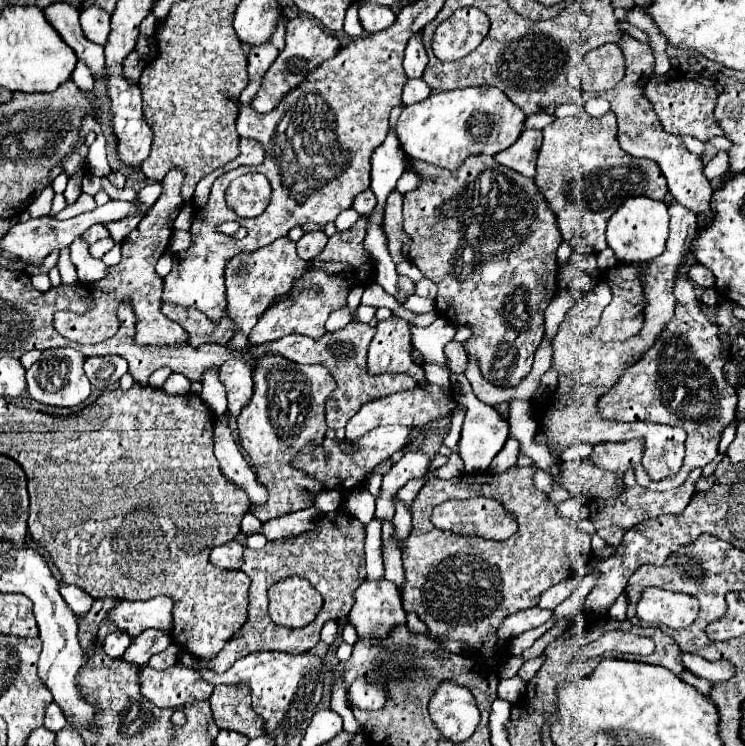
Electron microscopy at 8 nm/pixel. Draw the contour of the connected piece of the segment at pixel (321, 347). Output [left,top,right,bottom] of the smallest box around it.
[250,322,416,428]

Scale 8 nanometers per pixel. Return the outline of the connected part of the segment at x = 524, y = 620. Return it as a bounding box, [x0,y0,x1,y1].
[496,606,552,642]

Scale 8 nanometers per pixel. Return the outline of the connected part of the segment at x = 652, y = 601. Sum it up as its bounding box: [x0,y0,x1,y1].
[638,588,698,628]

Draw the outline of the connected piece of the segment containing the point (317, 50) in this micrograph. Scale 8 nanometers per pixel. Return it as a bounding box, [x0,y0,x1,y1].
[250,16,340,114]

